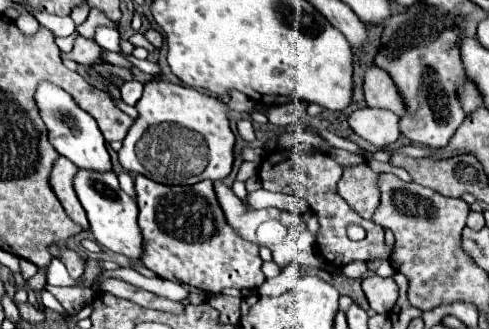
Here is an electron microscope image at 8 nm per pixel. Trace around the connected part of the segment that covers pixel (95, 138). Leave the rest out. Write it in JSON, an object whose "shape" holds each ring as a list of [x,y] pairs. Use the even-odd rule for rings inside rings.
{"shape":[[[41,82],[35,92],[35,102],[39,106],[39,114],[47,126],[47,136],[51,146],[65,158],[69,158],[75,166],[87,168],[87,170],[111,170],[111,158],[105,148],[105,138],[91,114],[87,114],[63,88]]]}

